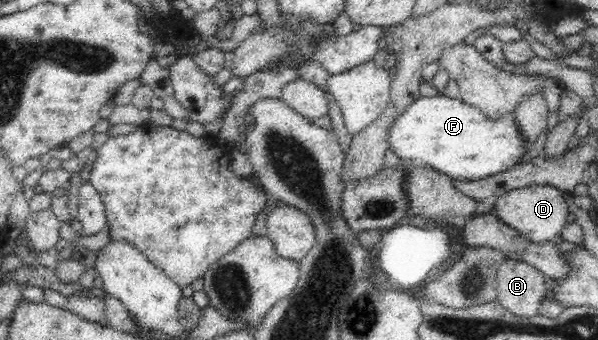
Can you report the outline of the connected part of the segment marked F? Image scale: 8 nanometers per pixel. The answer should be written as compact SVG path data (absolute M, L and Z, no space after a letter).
M444 95L416 98L390 126L389 150L399 159L431 167L453 179L475 181L507 171L521 163L527 141L517 128L512 114L489 120L474 106L458 97Z

